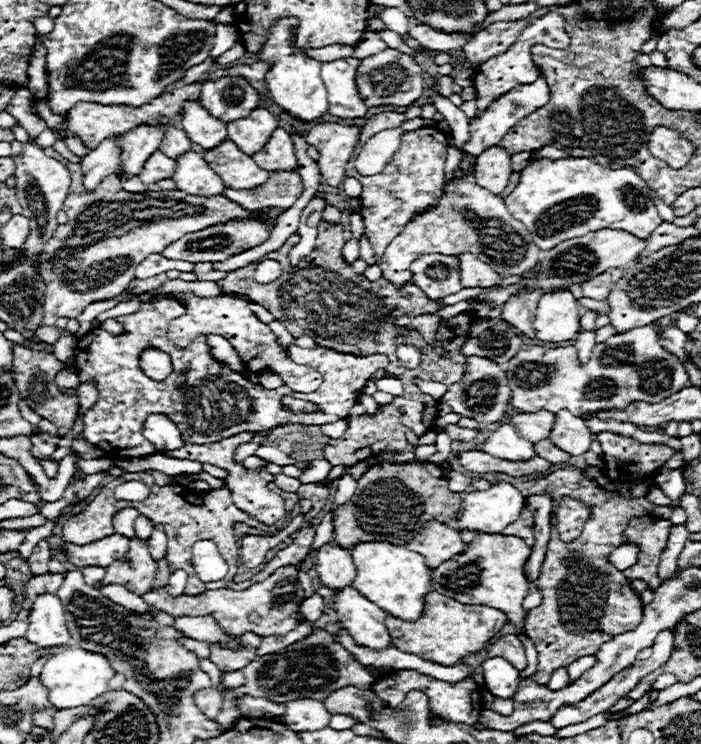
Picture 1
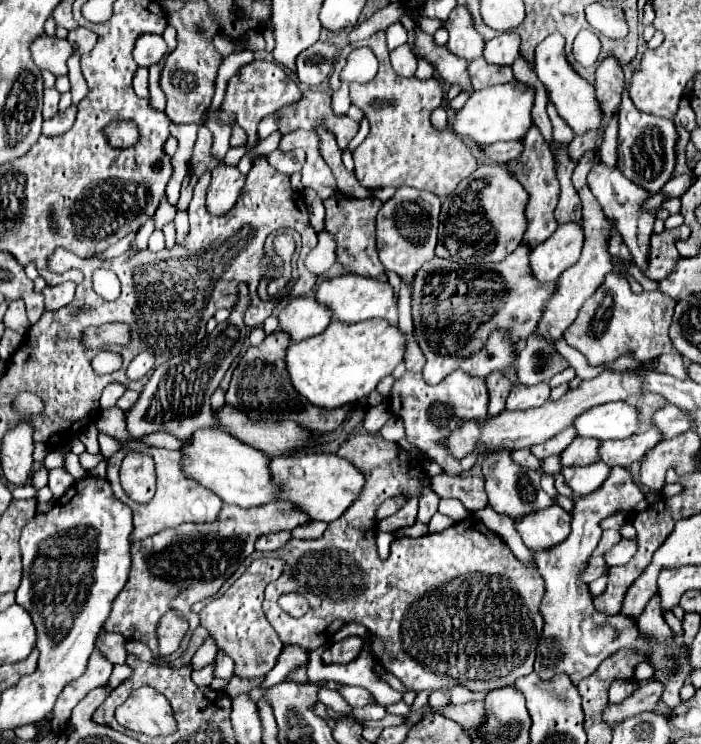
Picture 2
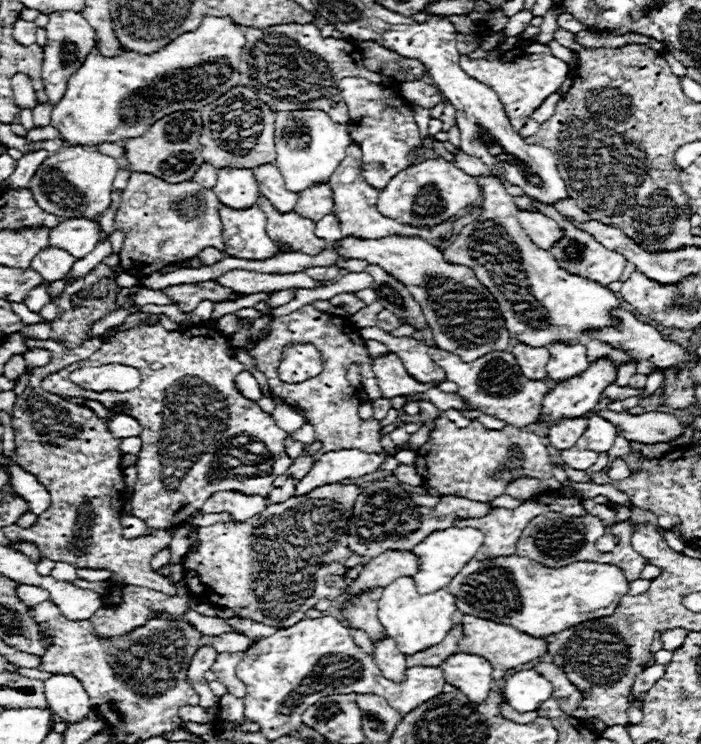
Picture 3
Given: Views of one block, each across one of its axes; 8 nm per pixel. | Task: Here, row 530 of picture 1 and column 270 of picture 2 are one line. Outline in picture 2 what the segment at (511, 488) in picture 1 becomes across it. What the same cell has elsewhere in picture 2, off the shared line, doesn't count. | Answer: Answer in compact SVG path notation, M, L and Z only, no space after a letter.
M204 428L196 430L190 438L190 444L180 448L182 452L182 474L200 486L206 486L216 496L220 496L226 504L238 504L242 508L260 506L266 502L274 502L278 496L278 488L272 482L268 462L262 452L238 442L238 438L218 430L218 428Z

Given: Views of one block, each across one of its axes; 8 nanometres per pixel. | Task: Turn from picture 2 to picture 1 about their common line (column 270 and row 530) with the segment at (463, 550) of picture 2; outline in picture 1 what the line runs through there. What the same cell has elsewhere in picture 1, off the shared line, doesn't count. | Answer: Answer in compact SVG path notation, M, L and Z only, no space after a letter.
M576 466L558 468L544 478L520 482L518 490L522 490L522 496L550 492L556 492L556 496L574 496L590 508L590 518L576 540L562 542L558 532L550 534L540 578L536 580L542 594L542 604L526 614L524 634L538 650L538 672L534 682L546 684L550 674L558 670L560 664L572 664L582 656L596 654L602 642L608 642L622 632L636 630L636 626L642 622L642 602L628 586L630 580L624 576L624 572L608 562L608 554L624 544L624 530L630 520L656 516L656 506L646 498L632 498L630 486L626 484L614 488L620 492L620 498L610 498Z

